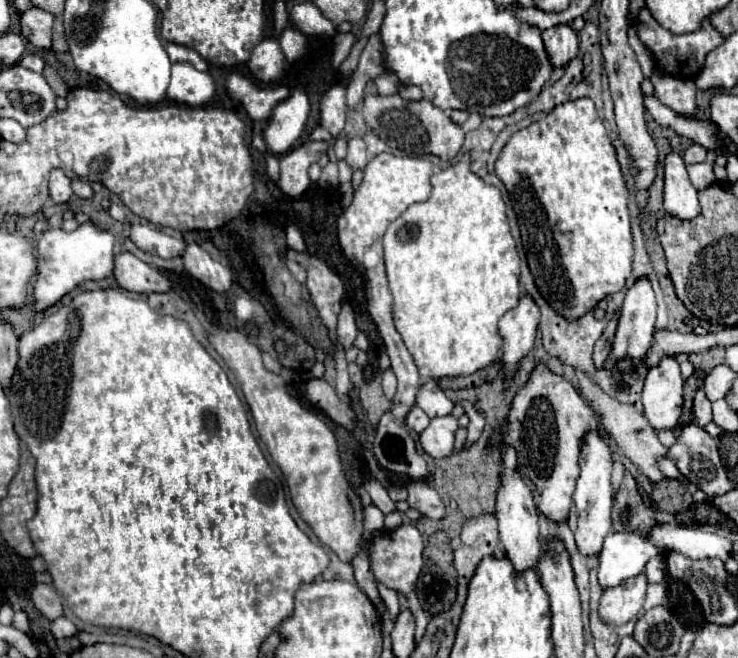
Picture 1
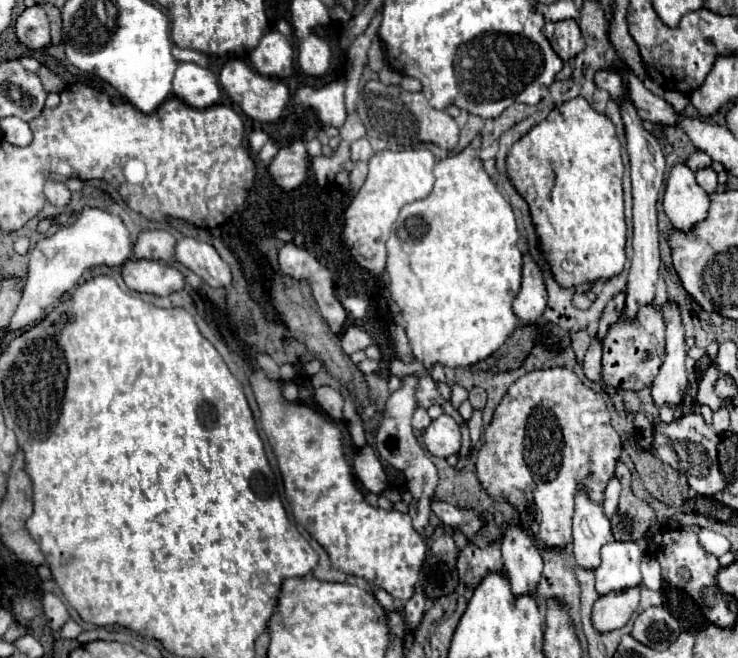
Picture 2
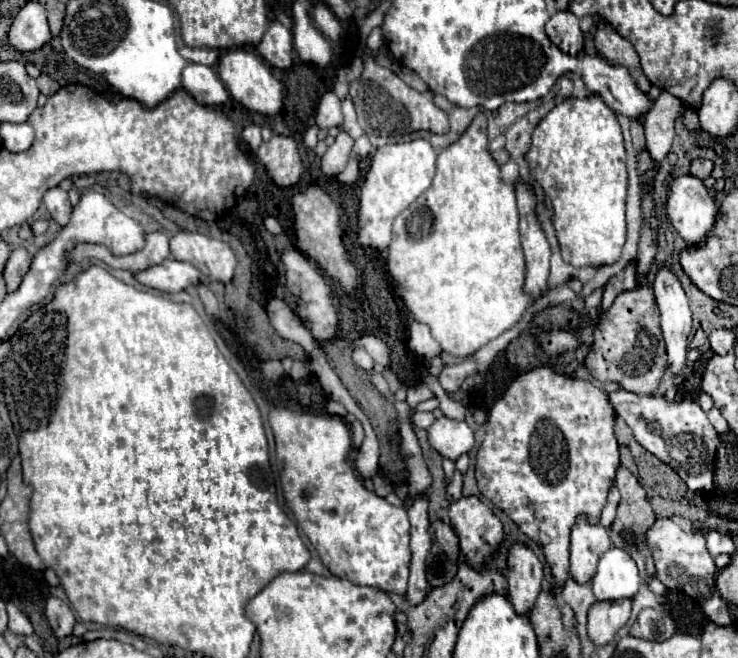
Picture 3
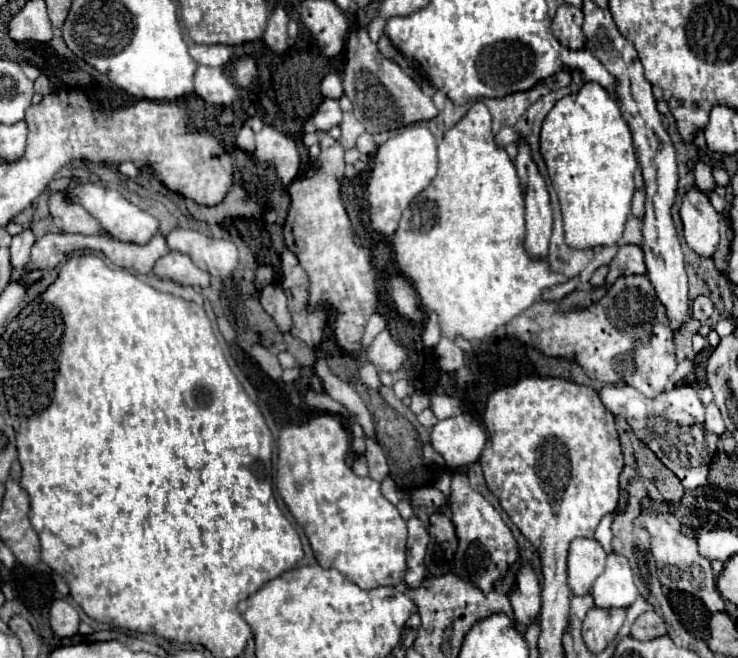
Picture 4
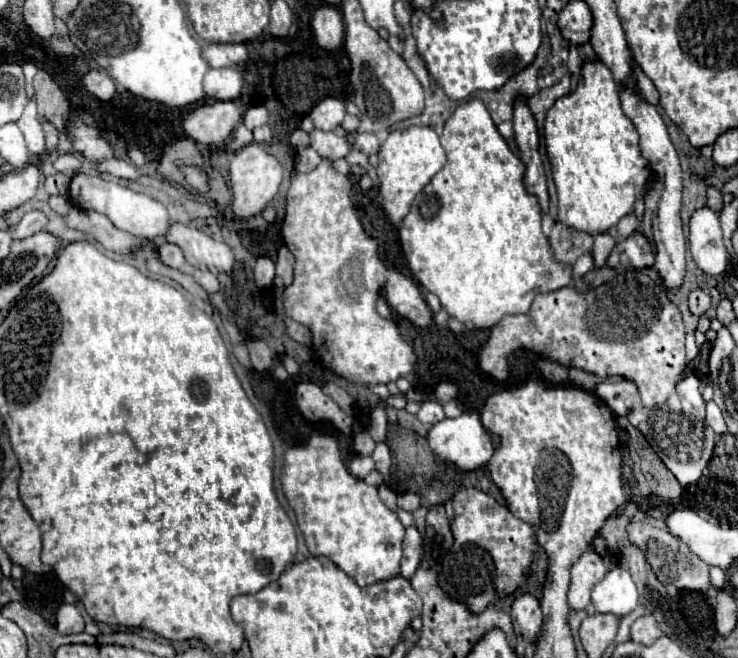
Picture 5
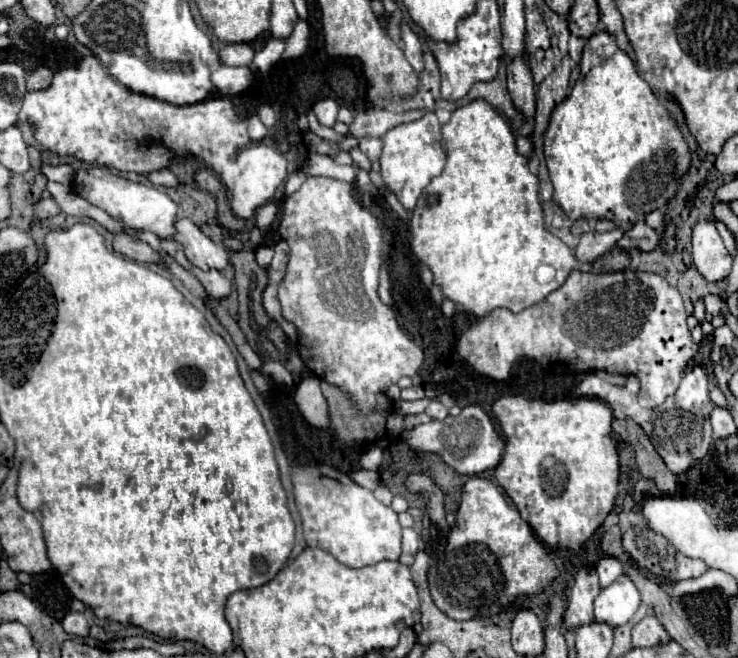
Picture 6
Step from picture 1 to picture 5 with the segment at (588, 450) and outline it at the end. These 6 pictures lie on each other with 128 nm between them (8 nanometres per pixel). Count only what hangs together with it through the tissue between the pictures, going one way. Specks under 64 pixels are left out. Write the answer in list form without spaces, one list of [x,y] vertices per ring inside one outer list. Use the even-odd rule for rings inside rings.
[[[586,550],[580,560],[572,566],[572,582],[570,582],[570,592],[568,592],[568,604],[572,610],[584,610],[590,604],[590,594],[592,588],[604,578],[606,568],[602,558]]]

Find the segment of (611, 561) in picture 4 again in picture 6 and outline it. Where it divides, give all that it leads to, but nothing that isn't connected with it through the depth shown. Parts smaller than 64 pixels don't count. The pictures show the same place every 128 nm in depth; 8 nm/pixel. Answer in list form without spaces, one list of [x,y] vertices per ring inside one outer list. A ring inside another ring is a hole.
[[[620,576],[614,584],[604,588],[594,602],[596,622],[612,628],[624,626],[632,620],[640,606],[640,594],[628,576]]]

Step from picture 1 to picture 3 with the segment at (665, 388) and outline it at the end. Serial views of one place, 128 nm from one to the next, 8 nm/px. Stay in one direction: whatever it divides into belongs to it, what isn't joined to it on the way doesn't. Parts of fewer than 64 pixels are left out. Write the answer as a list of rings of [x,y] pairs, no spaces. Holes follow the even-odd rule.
[[[660,266],[654,274],[654,296],[660,310],[662,332],[668,348],[668,368],[678,374],[684,368],[688,352],[688,336],[692,330],[692,314],[688,298],[676,274],[668,266]]]

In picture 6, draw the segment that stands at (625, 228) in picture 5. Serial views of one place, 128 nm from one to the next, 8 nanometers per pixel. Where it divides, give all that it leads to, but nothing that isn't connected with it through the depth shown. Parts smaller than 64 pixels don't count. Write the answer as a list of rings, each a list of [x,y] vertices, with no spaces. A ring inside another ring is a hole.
[[[616,228],[612,232],[586,232],[582,234],[578,246],[576,246],[576,258],[580,262],[594,262],[598,256],[602,256],[606,250],[610,250],[620,238],[624,236],[622,228]]]

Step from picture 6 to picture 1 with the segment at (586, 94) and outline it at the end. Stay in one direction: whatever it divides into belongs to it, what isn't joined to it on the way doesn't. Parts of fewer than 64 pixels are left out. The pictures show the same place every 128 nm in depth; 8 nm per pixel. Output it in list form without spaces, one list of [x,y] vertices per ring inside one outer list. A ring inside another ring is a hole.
[[[590,98],[564,102],[546,118],[516,132],[496,160],[496,176],[510,192],[536,286],[558,314],[578,318],[590,312],[608,294],[624,288],[632,270],[634,252],[626,200],[628,192],[616,160],[616,150]]]

